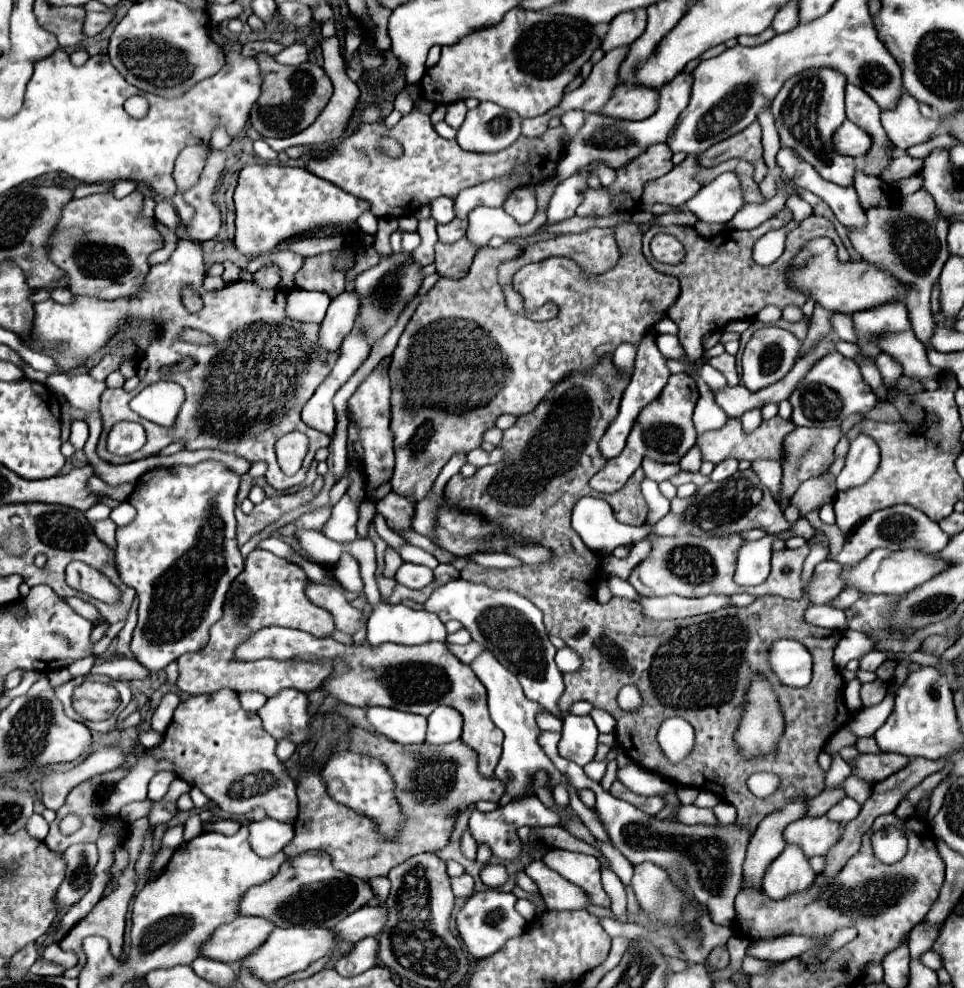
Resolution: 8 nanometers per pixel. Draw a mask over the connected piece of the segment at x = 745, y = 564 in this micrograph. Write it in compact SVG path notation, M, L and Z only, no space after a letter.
M783 532L777 535L766 535L762 540L742 540L742 546L736 556L736 574L734 582L738 586L756 586L762 584L768 574L770 574L770 548L772 548L772 538L782 538L788 540L790 533Z

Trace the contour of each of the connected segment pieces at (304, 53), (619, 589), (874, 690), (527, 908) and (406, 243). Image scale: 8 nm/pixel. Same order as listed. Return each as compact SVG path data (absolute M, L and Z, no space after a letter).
M294 44L294 46L288 46L286 50L282 50L280 54L276 54L276 62L280 64L290 64L290 66L296 66L296 64L302 64L308 60L308 48L304 44Z
M608 578L608 584L610 584L610 590L614 596L622 596L622 598L630 598L630 600L638 600L640 596L636 594L636 590L626 582L626 580L620 580L620 578Z
M874 680L870 684L862 684L862 704L876 706L886 696L886 684L882 680Z
M518 899L515 904L515 909L526 919L527 922L531 922L534 920L536 906L534 906L534 904L529 900Z
M404 232L404 236L402 236L402 248L404 248L404 252L416 250L416 246L420 246L420 236L416 232Z

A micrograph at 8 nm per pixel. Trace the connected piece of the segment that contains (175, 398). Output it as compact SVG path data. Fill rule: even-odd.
M160 380L156 384L146 386L140 394L136 394L134 400L130 400L130 408L146 420L170 427L176 420L182 402L184 390L176 382Z

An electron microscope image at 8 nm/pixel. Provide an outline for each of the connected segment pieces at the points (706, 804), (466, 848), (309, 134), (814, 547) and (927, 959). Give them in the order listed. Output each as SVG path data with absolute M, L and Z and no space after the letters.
M700 790L700 794L698 794L694 804L700 806L700 808L714 808L718 802L720 802L718 796L712 796L708 790Z
M466 830L464 836L462 836L462 852L468 856L468 858L476 858L476 840L472 838L472 834Z
M318 36L318 44L320 44L322 56L324 56L324 66L322 66L322 68L326 70L326 74L330 76L330 80L332 80L332 84L334 84L334 94L332 94L328 106L324 108L324 112L318 116L318 120L316 120L312 126L308 126L306 130L302 130L300 134L294 134L294 136L290 136L290 138L264 138L264 142L266 142L272 150L276 150L276 152L286 150L288 146L304 146L304 144L314 146L314 144L338 140L338 138L344 134L346 124L348 124L348 118L350 118L350 114L354 112L354 108L356 108L356 104L358 104L360 90L358 90L356 82L352 82L352 80L348 78L346 70L344 70L344 58L342 58L342 54L340 54L340 42L338 42L336 38Z
M816 536L810 538L810 554L808 554L806 562L804 562L804 572L802 572L802 582L804 582L804 586L808 584L814 566L820 564L822 560L826 560L826 556L828 556L828 548L826 548L822 542L818 542Z
M928 950L928 952L922 956L922 964L928 966L928 968L932 968L932 970L940 970L940 968L944 966L942 956L940 956L938 952L934 952L934 950Z

